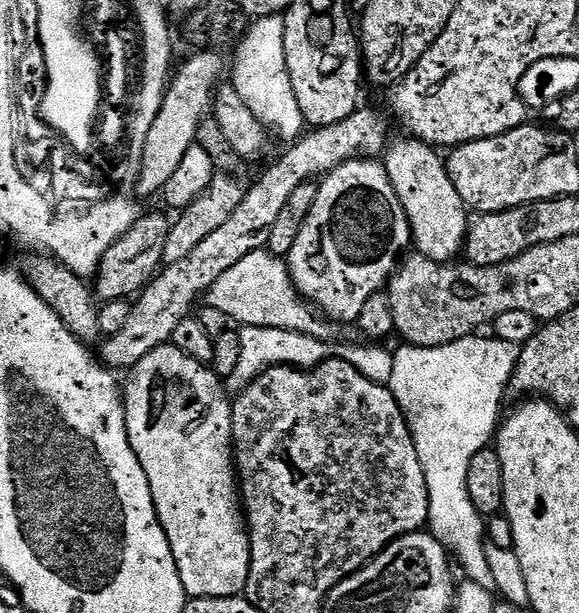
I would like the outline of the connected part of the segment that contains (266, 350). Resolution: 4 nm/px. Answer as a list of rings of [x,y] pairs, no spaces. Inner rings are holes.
[[[246,326],[239,331],[242,340],[242,356],[238,359],[238,368],[226,380],[229,391],[245,390],[264,370],[271,366],[295,366],[297,368],[311,368],[327,358],[341,358],[350,363],[362,376],[374,380],[374,384],[387,386],[390,376],[396,370],[396,360],[393,351],[383,350],[380,344],[363,344],[364,346],[336,346],[332,350],[332,342],[322,338],[309,338],[306,334],[299,334],[297,330],[269,330],[262,326]]]

